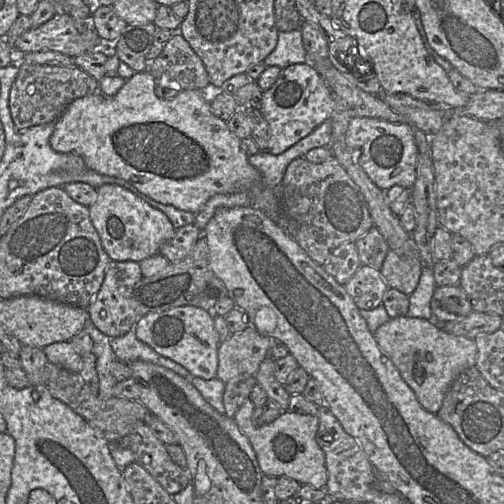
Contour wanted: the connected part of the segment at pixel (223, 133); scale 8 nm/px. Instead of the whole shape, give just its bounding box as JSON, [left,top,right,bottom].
[50,70,281,223]

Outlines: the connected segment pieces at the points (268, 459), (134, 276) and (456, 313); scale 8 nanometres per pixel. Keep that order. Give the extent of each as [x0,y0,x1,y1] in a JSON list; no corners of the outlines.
[[233,399,328,489],[86,261,143,338],[430,285,473,321]]

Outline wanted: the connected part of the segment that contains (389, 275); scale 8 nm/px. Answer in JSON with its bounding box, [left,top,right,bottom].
[380,249,421,296]

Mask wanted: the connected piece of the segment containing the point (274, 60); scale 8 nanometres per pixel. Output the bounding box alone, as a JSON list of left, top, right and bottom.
[263,28,308,69]

